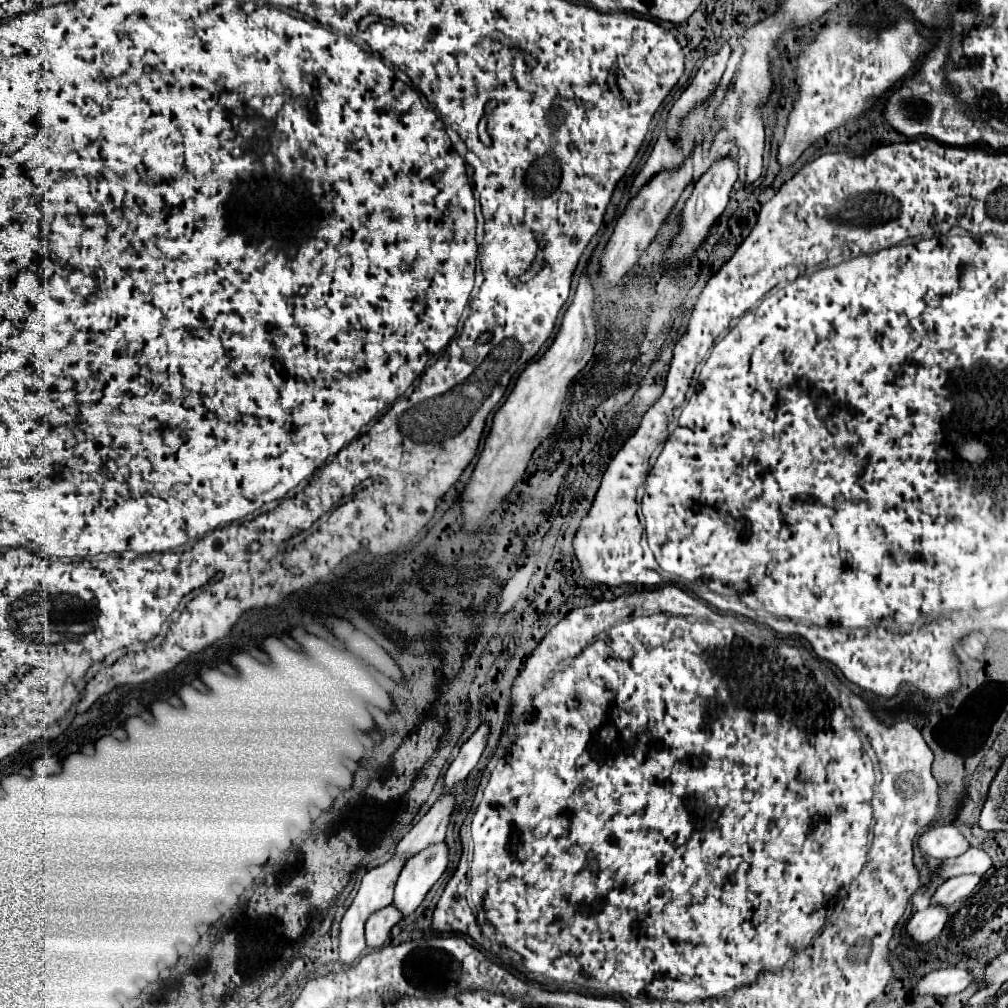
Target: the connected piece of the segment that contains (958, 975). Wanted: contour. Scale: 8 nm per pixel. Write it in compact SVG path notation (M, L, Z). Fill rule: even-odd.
M959 967L937 969L919 979L919 983L913 987L913 995L949 997L965 991L969 983L973 983L973 975L969 969L959 969Z

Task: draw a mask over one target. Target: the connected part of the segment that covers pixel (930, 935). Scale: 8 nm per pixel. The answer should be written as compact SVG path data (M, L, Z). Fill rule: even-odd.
M929 905L921 911L917 911L909 923L907 923L907 935L911 937L915 947L925 947L933 939L939 937L941 929L945 927L947 921L947 911L945 907L939 905Z

